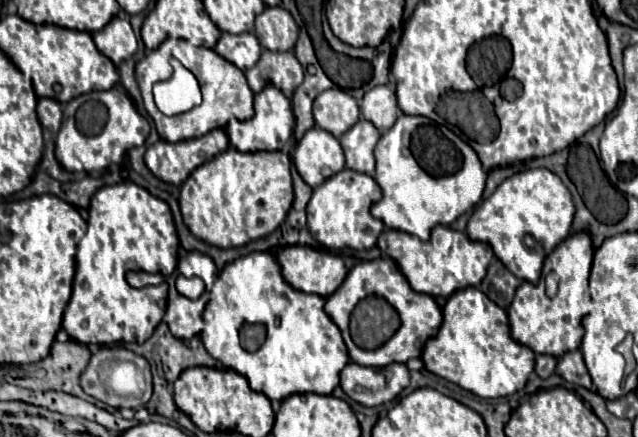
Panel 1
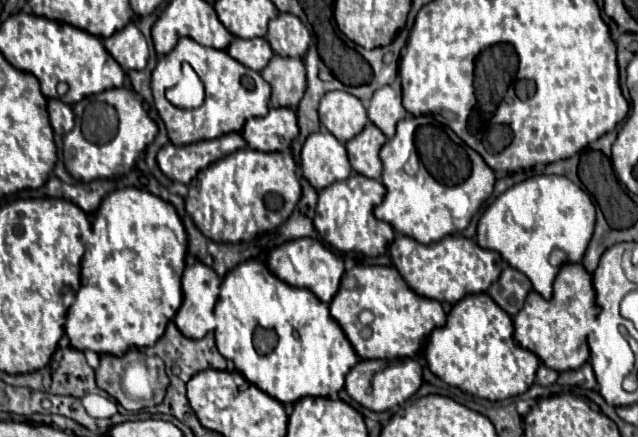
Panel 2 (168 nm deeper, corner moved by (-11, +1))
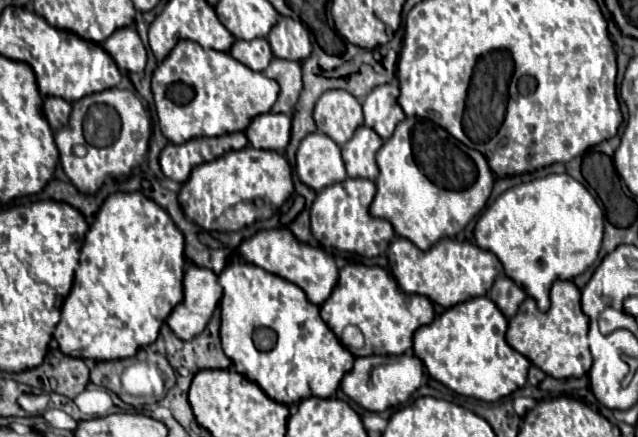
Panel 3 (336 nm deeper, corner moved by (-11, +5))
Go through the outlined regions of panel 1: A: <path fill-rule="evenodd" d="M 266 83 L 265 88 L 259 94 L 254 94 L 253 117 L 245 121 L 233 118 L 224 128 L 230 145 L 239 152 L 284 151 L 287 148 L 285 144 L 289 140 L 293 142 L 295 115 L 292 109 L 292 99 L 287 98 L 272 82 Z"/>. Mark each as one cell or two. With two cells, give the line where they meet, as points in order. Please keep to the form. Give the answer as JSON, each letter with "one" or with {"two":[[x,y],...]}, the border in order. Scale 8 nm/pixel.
{"A":"one"}

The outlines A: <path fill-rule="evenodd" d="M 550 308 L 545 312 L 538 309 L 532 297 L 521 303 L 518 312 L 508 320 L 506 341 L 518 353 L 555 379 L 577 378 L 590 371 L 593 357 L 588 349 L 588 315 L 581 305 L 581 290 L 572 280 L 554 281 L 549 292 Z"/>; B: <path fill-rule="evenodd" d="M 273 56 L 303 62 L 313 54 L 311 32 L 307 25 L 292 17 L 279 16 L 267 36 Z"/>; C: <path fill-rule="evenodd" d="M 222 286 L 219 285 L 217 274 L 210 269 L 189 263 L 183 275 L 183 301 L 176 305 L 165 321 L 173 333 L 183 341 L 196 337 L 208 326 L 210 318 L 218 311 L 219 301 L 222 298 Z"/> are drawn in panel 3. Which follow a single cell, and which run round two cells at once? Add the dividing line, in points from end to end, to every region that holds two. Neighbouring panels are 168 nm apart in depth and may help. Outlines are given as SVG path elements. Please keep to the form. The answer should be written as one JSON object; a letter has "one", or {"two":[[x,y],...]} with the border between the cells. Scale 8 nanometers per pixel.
{"A":"one","B":"one","C":"one"}

